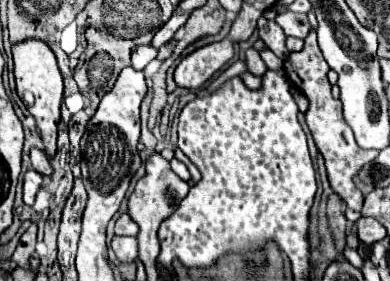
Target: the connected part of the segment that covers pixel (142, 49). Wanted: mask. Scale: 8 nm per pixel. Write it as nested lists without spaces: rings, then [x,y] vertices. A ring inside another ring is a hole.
[[[150,44],[148,46],[136,46],[134,50],[132,50],[132,68],[134,70],[144,70],[144,66],[150,62],[150,60],[154,60],[156,58],[156,48],[152,48]]]

